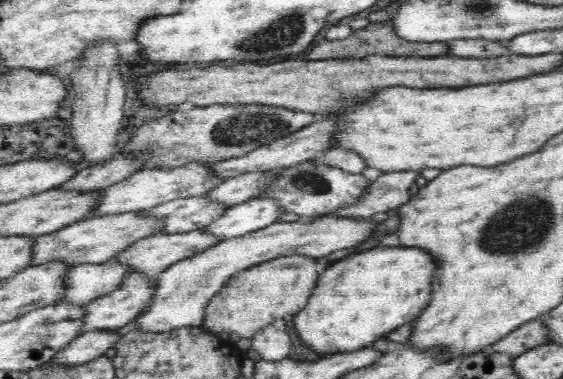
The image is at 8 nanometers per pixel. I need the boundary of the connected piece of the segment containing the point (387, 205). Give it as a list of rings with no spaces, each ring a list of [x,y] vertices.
[[[401,170],[383,172],[372,181],[360,204],[338,209],[336,214],[352,218],[368,218],[377,212],[392,211],[410,200],[410,188],[414,186],[420,171]]]

